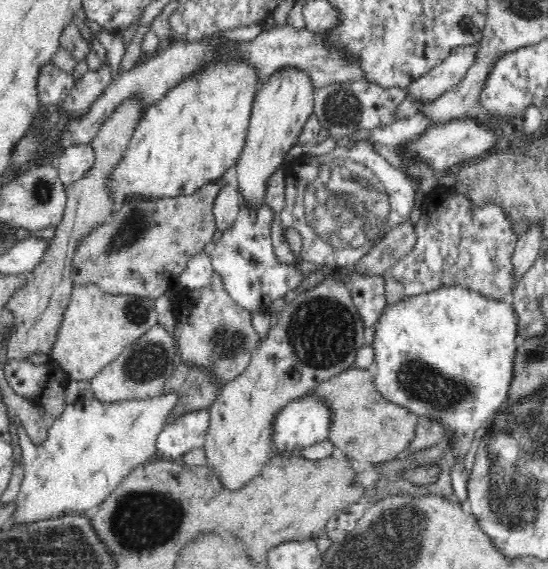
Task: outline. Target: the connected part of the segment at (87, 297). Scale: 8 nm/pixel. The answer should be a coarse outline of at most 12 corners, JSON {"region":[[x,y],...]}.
{"region":[[72,288],[49,355],[90,381],[159,321],[152,298]]}

